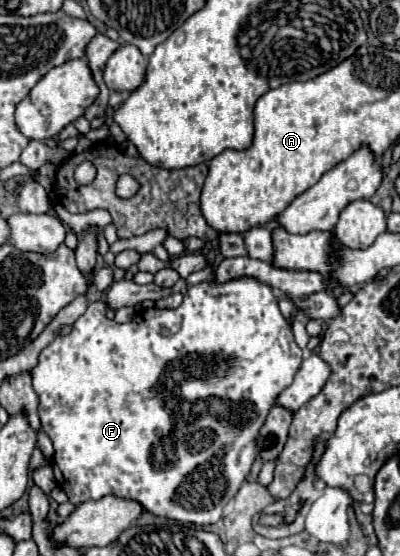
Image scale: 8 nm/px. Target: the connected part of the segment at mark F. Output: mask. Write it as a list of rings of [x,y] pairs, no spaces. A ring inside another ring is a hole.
[[[235,278],[231,282],[213,282],[205,280],[191,286],[183,298],[183,304],[175,310],[159,310],[149,308],[137,312],[133,320],[125,324],[117,324],[105,316],[105,302],[91,302],[87,312],[73,324],[71,332],[65,336],[57,336],[41,354],[37,366],[31,370],[33,388],[39,394],[39,416],[43,432],[51,438],[55,454],[53,454],[53,472],[55,480],[61,490],[69,496],[71,504],[83,504],[87,500],[99,500],[107,494],[131,498],[141,502],[141,506],[157,516],[173,518],[179,522],[193,522],[193,524],[215,524],[223,516],[223,508],[231,496],[239,490],[250,473],[252,464],[257,456],[256,439],[263,420],[268,415],[271,406],[275,404],[279,392],[293,382],[303,360],[303,350],[295,344],[291,324],[283,318],[277,298],[271,286],[259,282],[257,278]],[[193,404],[203,404],[195,408]],[[227,408],[253,408],[253,410],[225,410]],[[189,468],[189,470],[183,470]]]

